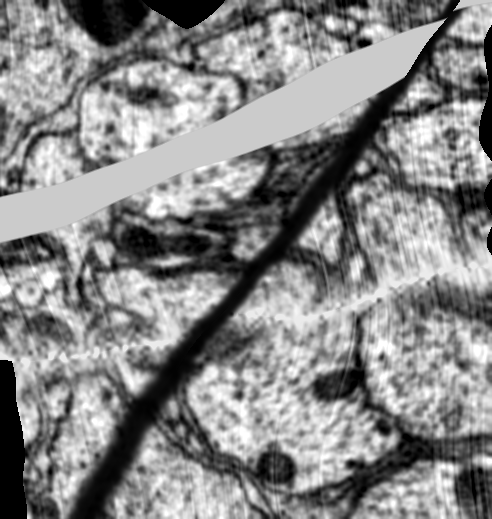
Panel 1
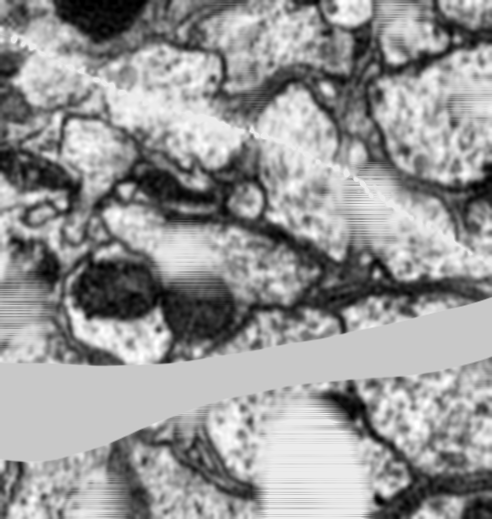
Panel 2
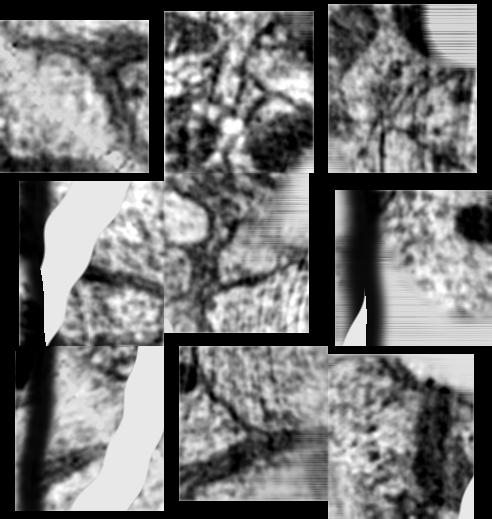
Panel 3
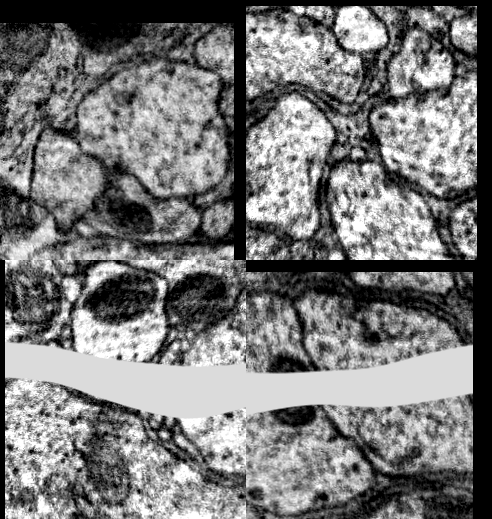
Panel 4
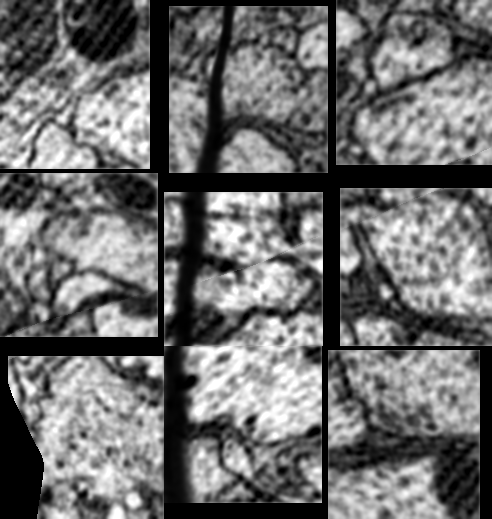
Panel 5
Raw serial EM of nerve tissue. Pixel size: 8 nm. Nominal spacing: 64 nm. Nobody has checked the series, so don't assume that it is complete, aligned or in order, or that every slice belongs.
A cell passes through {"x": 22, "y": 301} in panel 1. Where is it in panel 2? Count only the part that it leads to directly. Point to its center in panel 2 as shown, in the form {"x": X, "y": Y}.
{"x": 42, "y": 213}

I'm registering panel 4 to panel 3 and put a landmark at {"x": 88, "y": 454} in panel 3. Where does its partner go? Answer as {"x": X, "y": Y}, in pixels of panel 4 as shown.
{"x": 285, "y": 93}

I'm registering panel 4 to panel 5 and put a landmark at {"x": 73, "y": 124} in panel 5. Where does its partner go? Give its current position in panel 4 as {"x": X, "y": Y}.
{"x": 74, "y": 126}

